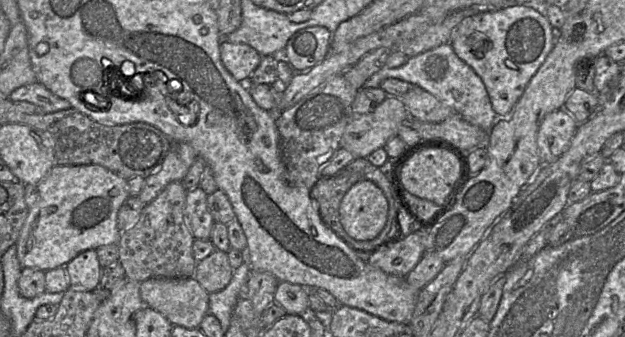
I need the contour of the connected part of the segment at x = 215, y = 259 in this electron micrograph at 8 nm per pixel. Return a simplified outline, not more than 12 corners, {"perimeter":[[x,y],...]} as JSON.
{"perimeter":[[227,252],[197,262],[193,278],[210,294],[230,283]]}

